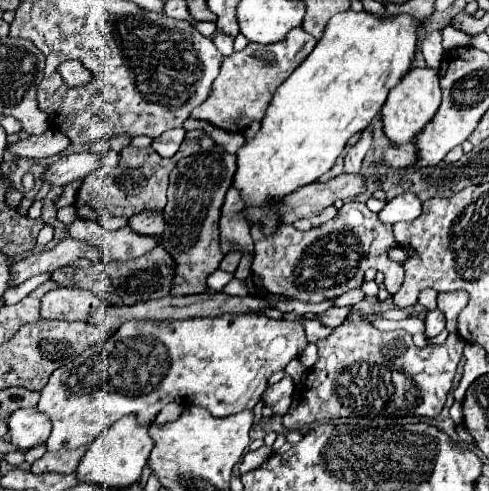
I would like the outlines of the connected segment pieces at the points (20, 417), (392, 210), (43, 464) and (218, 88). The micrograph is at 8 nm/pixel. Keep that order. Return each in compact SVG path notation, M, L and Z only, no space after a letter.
M24 408L14 412L8 418L8 434L10 434L10 442L20 446L20 448L34 448L38 444L44 444L50 436L52 424L48 420L46 414L42 414L36 408Z
M406 192L390 200L384 210L378 214L378 218L386 224L396 224L396 222L410 222L416 220L422 214L422 202L418 196Z
M76 448L72 452L46 452L40 460L36 460L32 464L32 472L34 474L44 474L44 472L72 474L72 472L76 472L84 452L86 452L86 448Z
M294 28L286 34L284 40L274 44L254 44L250 42L242 52L234 52L230 58L224 58L218 78L212 84L210 98L200 104L190 116L198 120L206 120L228 132L244 132L252 122L260 122L266 104L274 90L294 72L298 64L314 50L316 38L304 32L302 28Z

